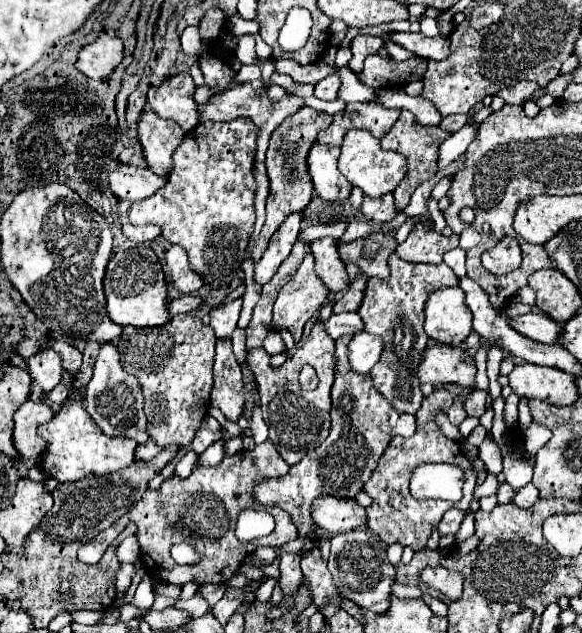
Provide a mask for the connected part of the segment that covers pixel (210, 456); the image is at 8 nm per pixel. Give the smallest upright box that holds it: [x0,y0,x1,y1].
[197,438,225,464]

